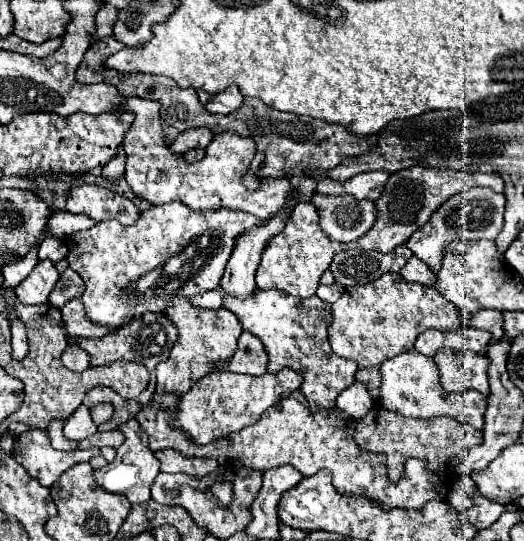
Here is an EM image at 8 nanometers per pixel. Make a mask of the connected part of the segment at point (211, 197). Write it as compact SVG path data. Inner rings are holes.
M132 97L132 113L136 115L136 121L124 137L126 181L140 199L150 201L152 205L180 201L188 205L192 211L208 211L222 207L240 209L260 219L272 219L278 211L286 207L286 203L292 197L292 191L296 189L298 177L262 179L264 185L260 185L256 193L244 191L240 177L244 175L244 169L250 167L250 161L256 151L256 143L250 137L240 137L234 131L218 133L214 141L206 147L204 158L194 165L186 165L183 155L176 155L172 149L168 149L158 111L158 101Z

